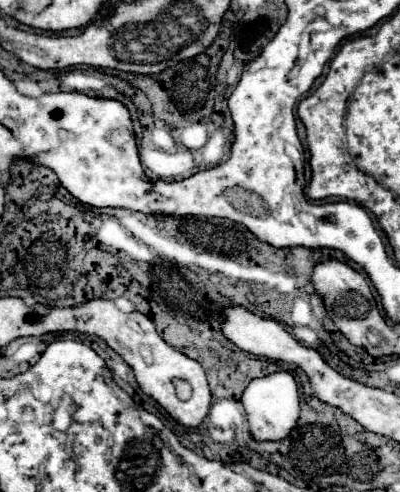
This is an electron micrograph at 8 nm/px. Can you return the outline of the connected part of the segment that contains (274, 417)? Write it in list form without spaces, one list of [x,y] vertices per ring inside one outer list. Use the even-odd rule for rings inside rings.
[[[285,371],[253,379],[245,389],[245,411],[247,411],[251,435],[257,441],[285,439],[299,419],[299,391],[295,379]]]

